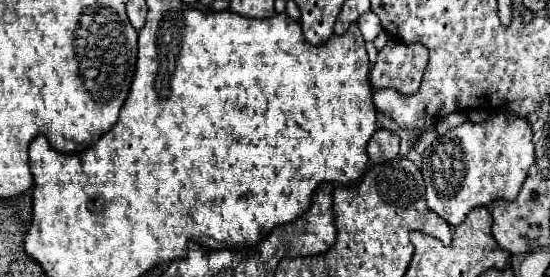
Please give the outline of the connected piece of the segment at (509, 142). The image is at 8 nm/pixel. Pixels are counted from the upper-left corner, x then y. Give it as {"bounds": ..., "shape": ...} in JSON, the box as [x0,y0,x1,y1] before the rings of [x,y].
{"bounds":[422,112,534,226],"shape":[[[498,112],[480,124],[464,122],[438,136],[422,154],[428,206],[448,224],[458,226],[476,206],[488,206],[498,198],[514,200],[534,162],[532,137],[528,120],[506,112]]]}

